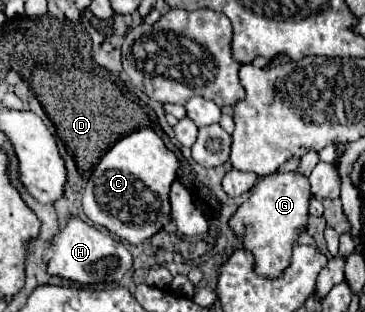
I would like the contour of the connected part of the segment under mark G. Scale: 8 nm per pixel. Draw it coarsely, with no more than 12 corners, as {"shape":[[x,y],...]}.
{"shape":[[271,173],[229,219],[259,277],[281,277],[309,223],[309,179]]}

